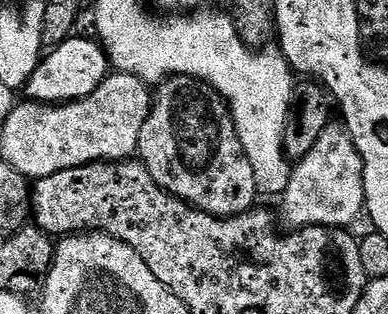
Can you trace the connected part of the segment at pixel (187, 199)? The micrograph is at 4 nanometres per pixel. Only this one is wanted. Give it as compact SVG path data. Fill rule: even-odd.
M174 75L156 88L153 109L141 134L139 159L163 190L199 211L230 219L232 215L243 215L258 206L255 169L251 169L251 161L247 161L229 104L211 84L204 83L201 79Z

